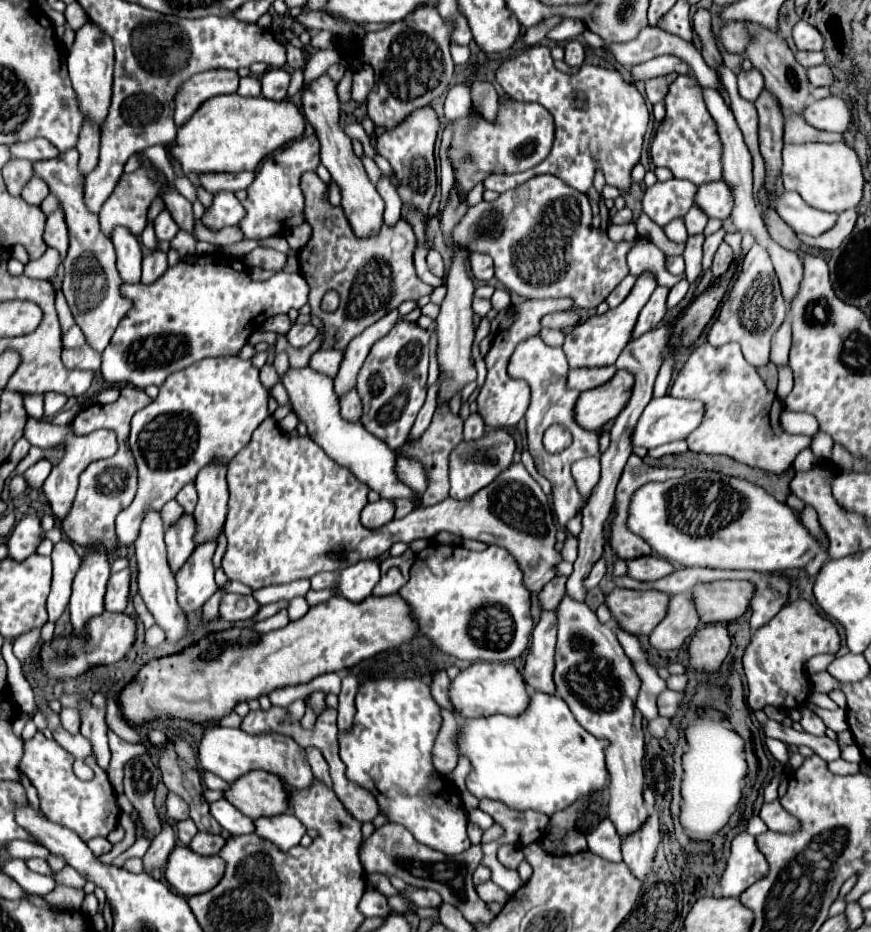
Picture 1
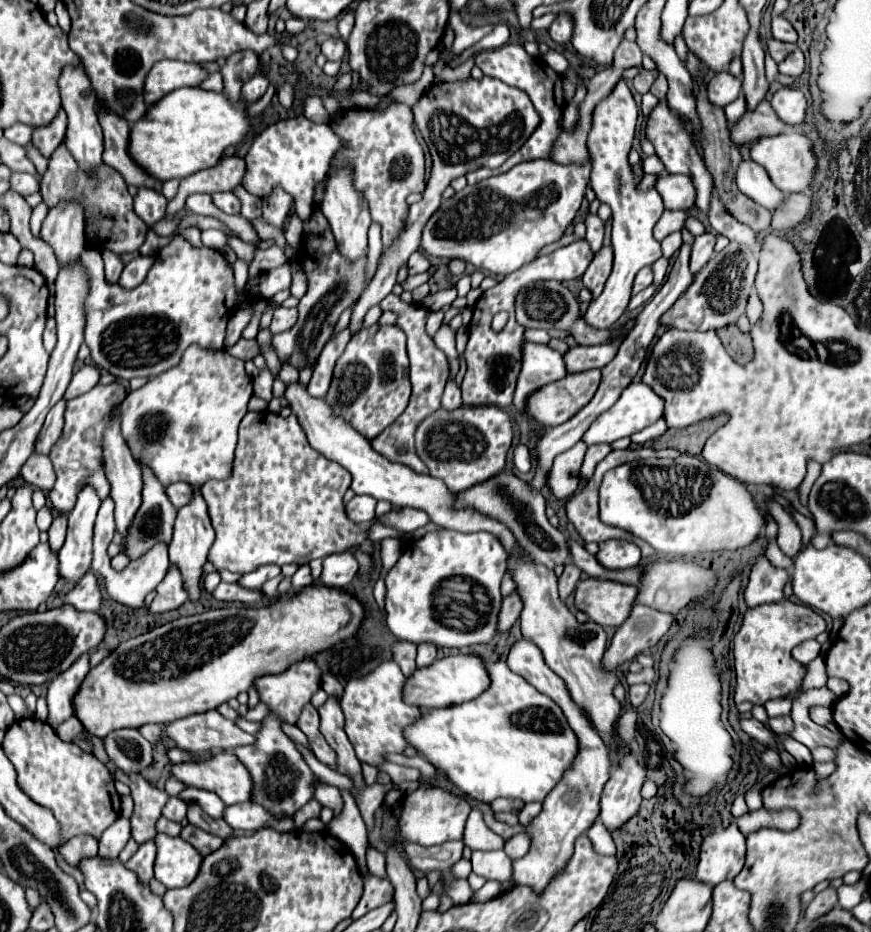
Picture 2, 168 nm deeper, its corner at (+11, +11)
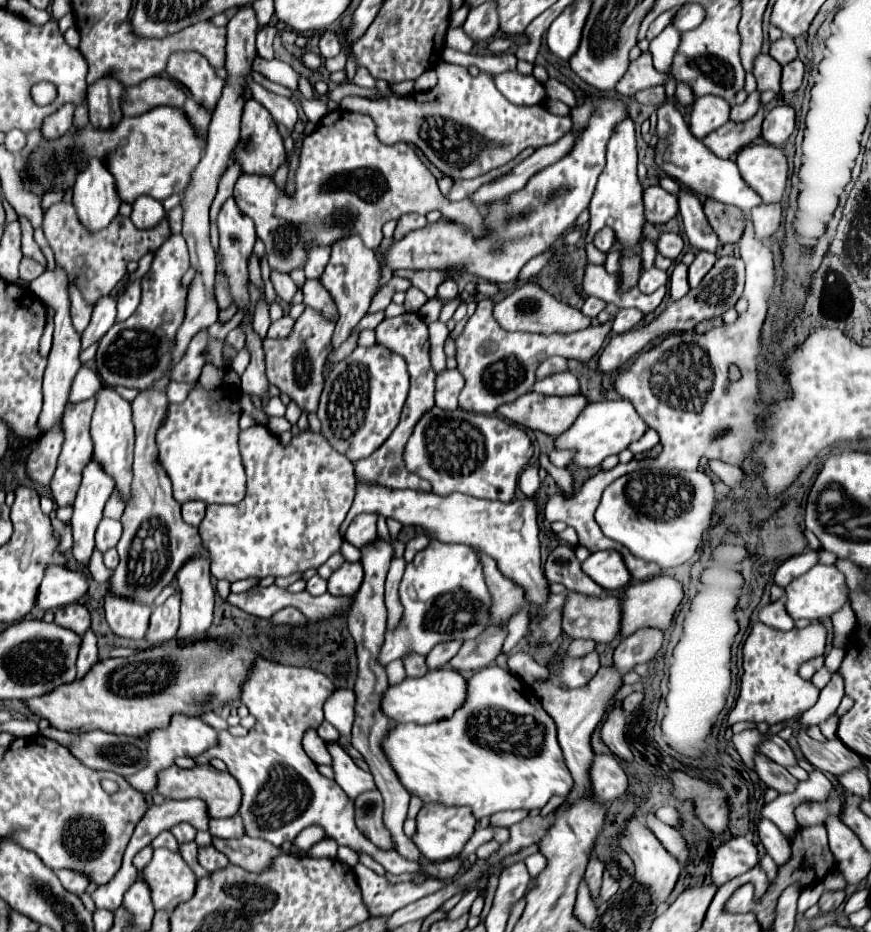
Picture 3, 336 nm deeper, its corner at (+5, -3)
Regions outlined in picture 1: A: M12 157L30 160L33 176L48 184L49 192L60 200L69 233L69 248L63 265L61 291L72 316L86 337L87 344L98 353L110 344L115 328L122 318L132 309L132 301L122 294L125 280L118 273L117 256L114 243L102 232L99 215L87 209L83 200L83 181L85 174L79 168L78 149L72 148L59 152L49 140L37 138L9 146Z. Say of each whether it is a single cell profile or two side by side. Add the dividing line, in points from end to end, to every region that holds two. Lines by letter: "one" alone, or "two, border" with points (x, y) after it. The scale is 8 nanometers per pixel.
A: two, border (61, 153), (49, 159), (44, 158), (32, 162)

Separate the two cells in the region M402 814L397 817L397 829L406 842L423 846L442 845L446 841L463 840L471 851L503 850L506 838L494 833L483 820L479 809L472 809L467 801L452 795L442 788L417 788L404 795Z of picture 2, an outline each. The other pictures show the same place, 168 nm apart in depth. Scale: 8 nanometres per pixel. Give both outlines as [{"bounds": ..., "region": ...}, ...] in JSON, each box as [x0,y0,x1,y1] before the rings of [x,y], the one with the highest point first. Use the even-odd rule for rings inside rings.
[{"bounds":[397,788,471,846],"region":[[[417,788],[404,795],[402,814],[397,817],[397,829],[406,842],[423,846],[442,845],[446,841],[462,840],[471,805],[442,788]]]},{"bounds":[464,809,506,851],"region":[[[472,809],[468,815],[464,836],[464,845],[471,851],[503,850],[506,838],[494,833],[483,820],[483,813],[479,809]]]}]

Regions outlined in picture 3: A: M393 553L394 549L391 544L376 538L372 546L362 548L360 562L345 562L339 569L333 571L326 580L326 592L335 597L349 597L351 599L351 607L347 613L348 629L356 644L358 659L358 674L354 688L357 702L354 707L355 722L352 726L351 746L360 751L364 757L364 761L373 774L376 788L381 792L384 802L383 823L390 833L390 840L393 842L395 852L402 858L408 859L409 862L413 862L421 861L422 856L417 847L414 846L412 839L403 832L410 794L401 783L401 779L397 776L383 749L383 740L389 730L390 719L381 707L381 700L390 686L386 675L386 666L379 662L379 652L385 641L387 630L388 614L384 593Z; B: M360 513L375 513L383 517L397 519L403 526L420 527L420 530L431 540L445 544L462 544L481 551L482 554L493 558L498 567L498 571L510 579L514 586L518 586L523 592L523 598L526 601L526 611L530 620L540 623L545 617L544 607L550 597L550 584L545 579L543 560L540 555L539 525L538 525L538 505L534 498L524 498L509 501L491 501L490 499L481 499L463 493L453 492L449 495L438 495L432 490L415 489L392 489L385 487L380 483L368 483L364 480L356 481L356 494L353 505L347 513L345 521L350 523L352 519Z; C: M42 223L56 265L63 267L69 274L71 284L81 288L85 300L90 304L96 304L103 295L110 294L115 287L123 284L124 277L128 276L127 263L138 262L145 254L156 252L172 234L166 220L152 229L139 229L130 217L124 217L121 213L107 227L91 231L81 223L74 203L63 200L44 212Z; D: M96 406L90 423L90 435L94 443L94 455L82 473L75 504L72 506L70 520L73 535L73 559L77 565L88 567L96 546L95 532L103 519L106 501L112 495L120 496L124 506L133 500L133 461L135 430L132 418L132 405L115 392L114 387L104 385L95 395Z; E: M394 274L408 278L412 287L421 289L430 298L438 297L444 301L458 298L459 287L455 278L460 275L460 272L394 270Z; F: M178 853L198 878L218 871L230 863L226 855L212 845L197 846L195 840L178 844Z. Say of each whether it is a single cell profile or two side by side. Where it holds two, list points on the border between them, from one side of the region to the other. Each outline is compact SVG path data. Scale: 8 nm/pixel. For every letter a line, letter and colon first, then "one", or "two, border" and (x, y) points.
A: two, border (360, 562), (359, 564), (363, 569), (363, 578), (352, 599)
B: one
C: one
D: two, border (92, 460), (95, 459), (112, 479), (113, 494)
E: two, border (454, 279), (448, 277), (444, 280), (435, 290), (437, 296)
F: two, border (198, 846), (196, 861), (208, 873)

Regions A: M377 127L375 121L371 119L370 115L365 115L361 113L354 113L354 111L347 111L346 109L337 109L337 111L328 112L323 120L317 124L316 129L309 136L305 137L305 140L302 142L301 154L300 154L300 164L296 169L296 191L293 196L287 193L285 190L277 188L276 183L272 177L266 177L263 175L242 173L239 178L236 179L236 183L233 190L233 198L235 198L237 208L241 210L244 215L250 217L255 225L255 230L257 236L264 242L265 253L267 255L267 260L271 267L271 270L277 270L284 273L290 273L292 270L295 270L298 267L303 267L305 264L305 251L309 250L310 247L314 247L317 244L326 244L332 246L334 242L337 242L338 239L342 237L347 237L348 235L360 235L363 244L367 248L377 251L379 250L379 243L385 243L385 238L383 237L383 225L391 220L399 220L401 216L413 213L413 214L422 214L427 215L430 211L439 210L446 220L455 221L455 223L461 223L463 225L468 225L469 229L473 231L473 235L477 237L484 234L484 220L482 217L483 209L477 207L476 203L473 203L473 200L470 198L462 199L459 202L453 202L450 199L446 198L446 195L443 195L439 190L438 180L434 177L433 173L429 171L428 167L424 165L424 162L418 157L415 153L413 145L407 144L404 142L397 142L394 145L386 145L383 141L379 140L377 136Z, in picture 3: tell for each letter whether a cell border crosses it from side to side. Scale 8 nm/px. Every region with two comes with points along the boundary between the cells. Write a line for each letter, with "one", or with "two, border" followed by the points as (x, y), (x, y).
A: one

